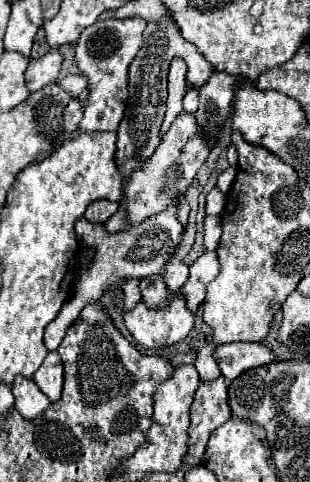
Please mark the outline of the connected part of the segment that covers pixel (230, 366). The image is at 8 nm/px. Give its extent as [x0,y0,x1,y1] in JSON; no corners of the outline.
[215,342,275,380]

